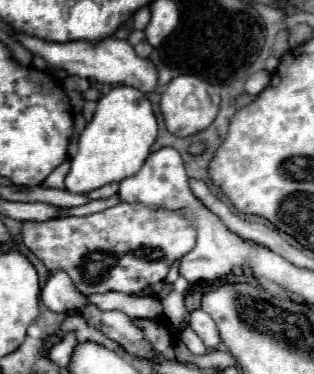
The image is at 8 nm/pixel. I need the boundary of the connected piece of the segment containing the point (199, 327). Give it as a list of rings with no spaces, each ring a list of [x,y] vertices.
[[[202,310],[190,312],[190,328],[202,338],[202,342],[208,348],[216,348],[216,344],[220,342],[220,336],[216,332],[214,320],[206,312],[202,312]]]

